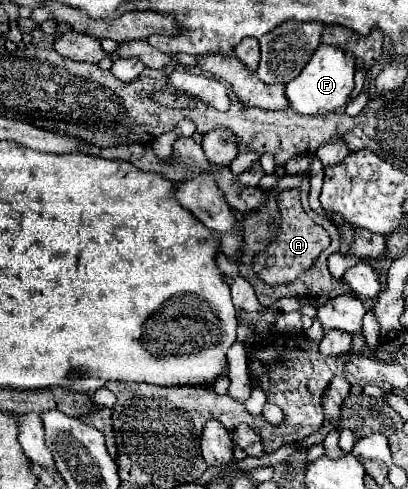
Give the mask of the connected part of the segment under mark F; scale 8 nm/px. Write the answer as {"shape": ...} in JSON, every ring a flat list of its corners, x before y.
{"shape":[[319,45,311,61,305,65,299,77,287,83,287,99,293,111,299,115,325,115,343,107,349,101,353,91,355,77,355,59,349,51,343,51,335,45]]}

